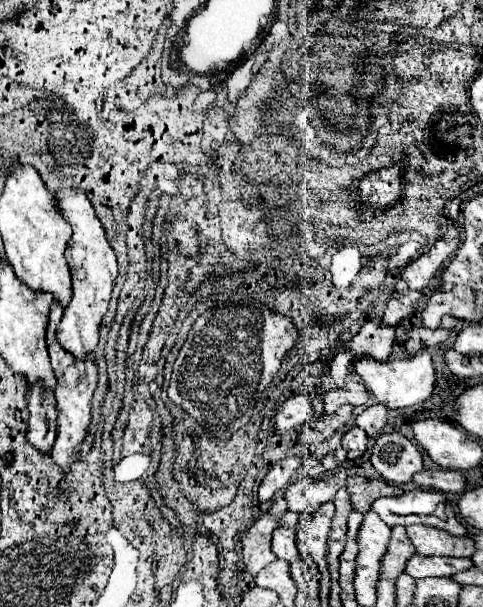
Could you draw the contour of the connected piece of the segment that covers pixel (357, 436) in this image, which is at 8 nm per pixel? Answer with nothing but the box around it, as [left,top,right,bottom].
[343,426,369,460]

